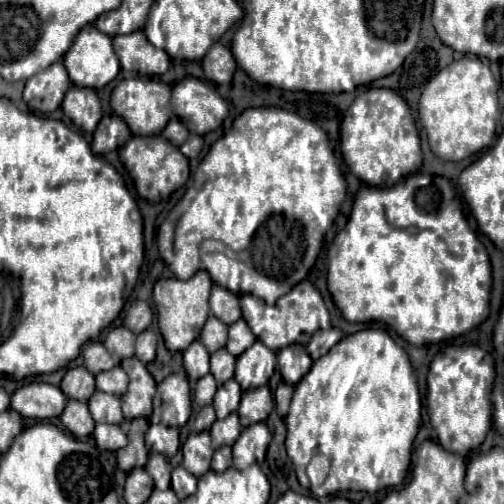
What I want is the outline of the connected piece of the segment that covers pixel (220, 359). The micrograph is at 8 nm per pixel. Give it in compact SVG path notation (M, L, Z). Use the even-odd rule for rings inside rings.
M219 349L211 353L211 375L217 379L217 383L225 383L233 377L235 371L235 357L229 355L227 349Z

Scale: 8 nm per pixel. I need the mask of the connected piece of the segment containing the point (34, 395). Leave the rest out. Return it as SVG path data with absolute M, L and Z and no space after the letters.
M29 383L17 389L11 397L11 409L31 419L59 417L65 403L67 399L61 395L61 389L49 383Z

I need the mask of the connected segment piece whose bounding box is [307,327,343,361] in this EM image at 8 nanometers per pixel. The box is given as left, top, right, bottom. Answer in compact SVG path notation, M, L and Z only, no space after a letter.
M337 327L325 329L325 331L317 331L317 335L313 335L313 339L307 345L307 351L311 355L313 361L317 361L319 357L323 357L339 339L343 337L343 331Z

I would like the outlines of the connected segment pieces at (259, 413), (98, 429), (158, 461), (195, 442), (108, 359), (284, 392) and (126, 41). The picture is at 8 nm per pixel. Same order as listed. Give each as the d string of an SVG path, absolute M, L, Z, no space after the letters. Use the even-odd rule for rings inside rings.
M257 387L253 391L245 391L241 395L241 403L239 403L239 419L243 427L249 427L253 423L265 421L269 417L273 409L273 395L269 391L269 387Z
M97 423L93 429L93 437L99 449L105 451L117 451L121 447L125 447L127 437L121 431L119 425L111 425L111 423Z
M153 451L153 453L149 455L149 461L147 461L145 469L147 469L147 473L153 477L157 489L169 489L173 465L171 465L171 459L169 459L167 455L161 455L161 453L155 453L155 451Z
M207 431L189 435L189 439L183 443L181 451L183 451L183 467L191 475L201 477L201 475L205 475L205 471L209 471L213 447L211 447L211 439L209 439Z
M87 343L83 347L83 359L85 359L85 367L97 375L101 371L109 371L117 365L117 361L109 355L109 351L103 347L103 343Z
M279 383L277 391L275 391L275 411L277 411L279 417L287 417L293 391L295 391L295 385L291 385L291 383Z
M143 31L113 37L113 49L125 71L137 71L141 75L163 75L169 67L169 55L163 49L153 47Z

